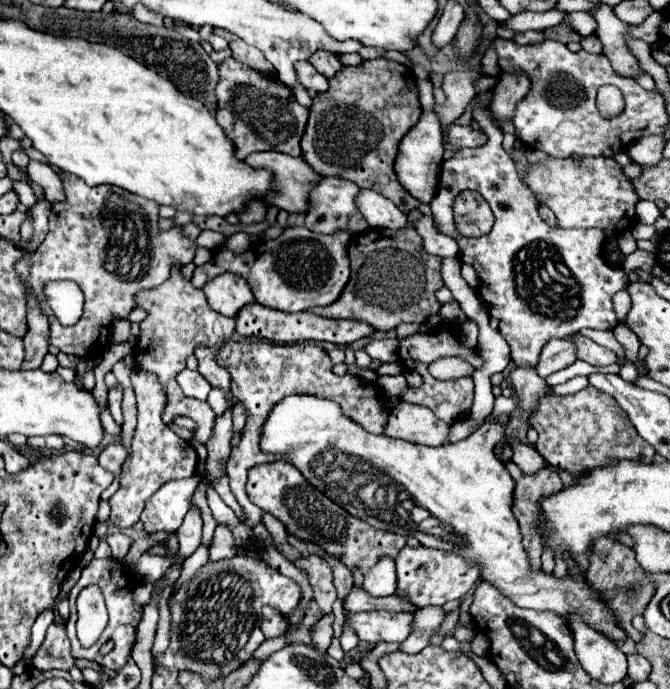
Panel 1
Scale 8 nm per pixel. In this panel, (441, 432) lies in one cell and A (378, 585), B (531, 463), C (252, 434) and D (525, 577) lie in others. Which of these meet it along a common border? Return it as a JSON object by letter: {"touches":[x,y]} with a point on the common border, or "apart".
{"A":"apart","B":"apart","C":{"touches":[386,422]},"D":{"touches":[413,442]}}

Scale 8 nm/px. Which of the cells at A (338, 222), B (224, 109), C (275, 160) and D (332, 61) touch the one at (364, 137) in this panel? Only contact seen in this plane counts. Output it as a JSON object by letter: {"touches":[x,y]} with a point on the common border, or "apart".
{"A":{"touches":[345,179]},"B":{"touches":[303,132]},"C":{"touches":[311,166]},"D":{"touches":[335,73]}}

